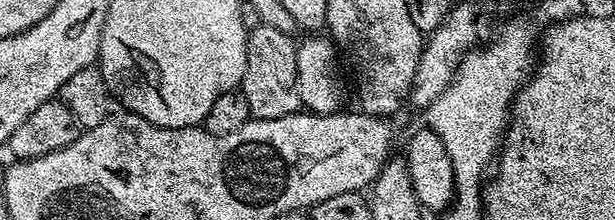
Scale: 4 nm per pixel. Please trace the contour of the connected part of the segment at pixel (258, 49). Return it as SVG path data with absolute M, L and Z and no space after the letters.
M259 24L247 33L247 67L239 86L239 92L247 99L250 118L258 121L283 119L292 113L302 112L303 106L297 86L294 38L279 27Z

